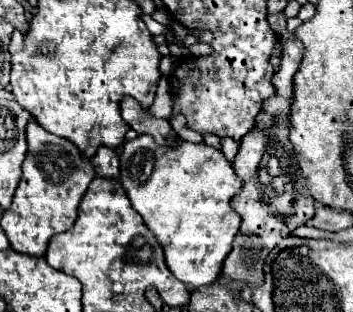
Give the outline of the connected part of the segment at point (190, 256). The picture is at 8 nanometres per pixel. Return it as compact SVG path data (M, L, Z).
M144 134L128 140L120 154L120 182L132 208L142 216L144 224L162 246L168 270L176 278L180 278L184 286L188 286L190 290L198 290L216 282L222 270L222 262L232 250L232 240L240 228L240 216L232 210L230 200L240 192L242 180L234 174L234 168L220 150L210 148L204 142L192 144L180 138L176 138L176 144L176 148L158 146L154 138L148 138Z

